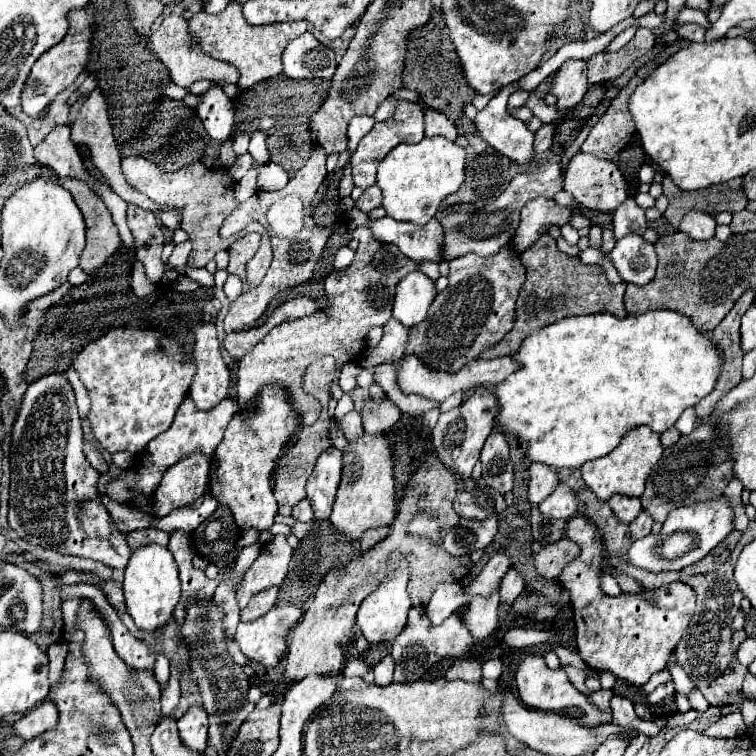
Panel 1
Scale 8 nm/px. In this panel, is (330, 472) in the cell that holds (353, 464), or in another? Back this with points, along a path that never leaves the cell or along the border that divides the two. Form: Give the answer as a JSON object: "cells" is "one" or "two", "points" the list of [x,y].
{"cells":"two","points":[[329,521],[330,516],[332,515],[337,489],[339,488],[341,482],[341,469],[343,468],[343,451]]}

